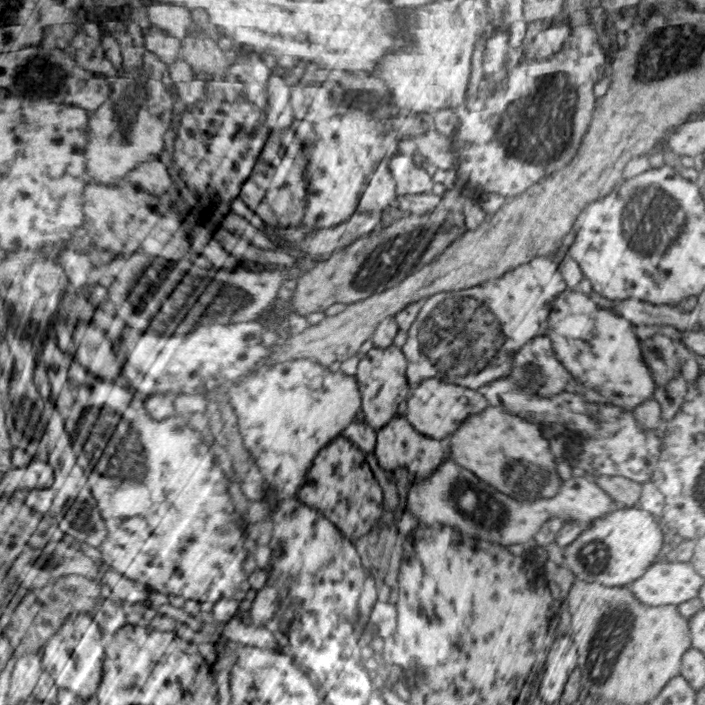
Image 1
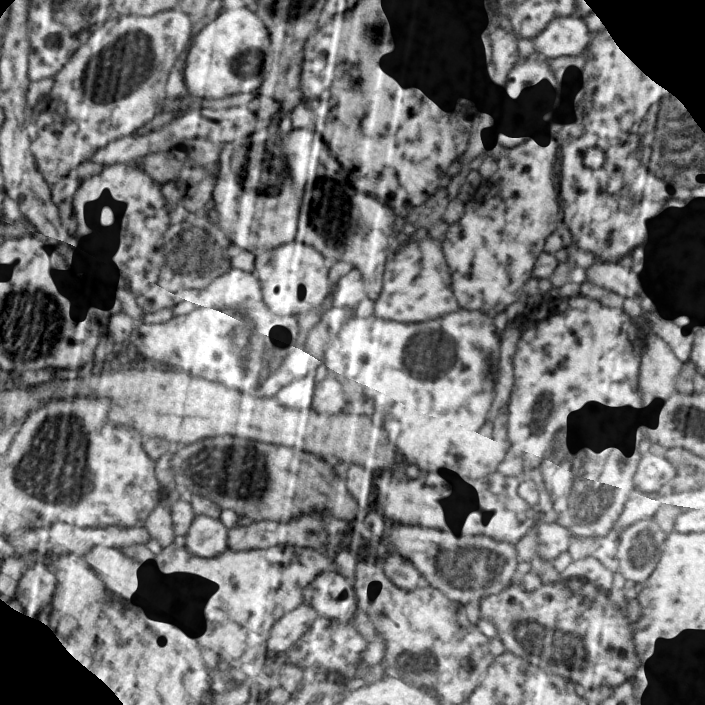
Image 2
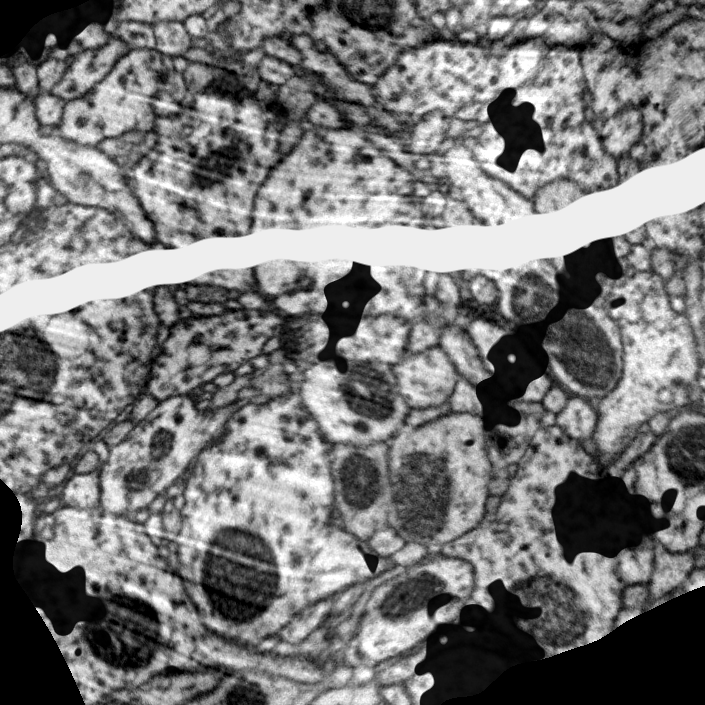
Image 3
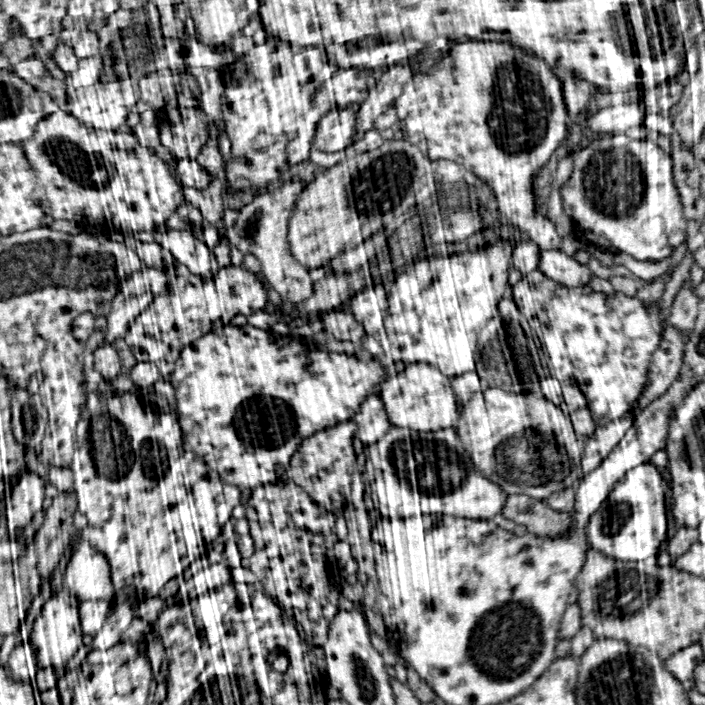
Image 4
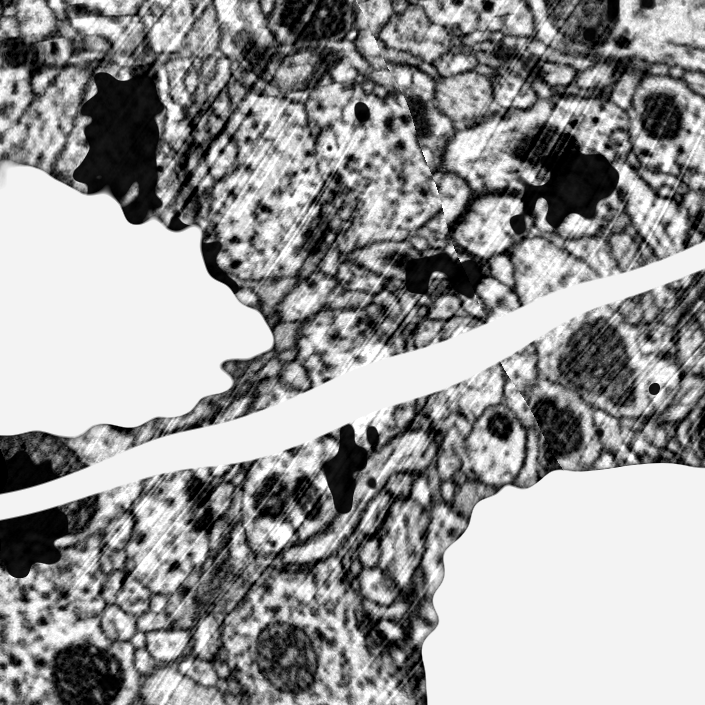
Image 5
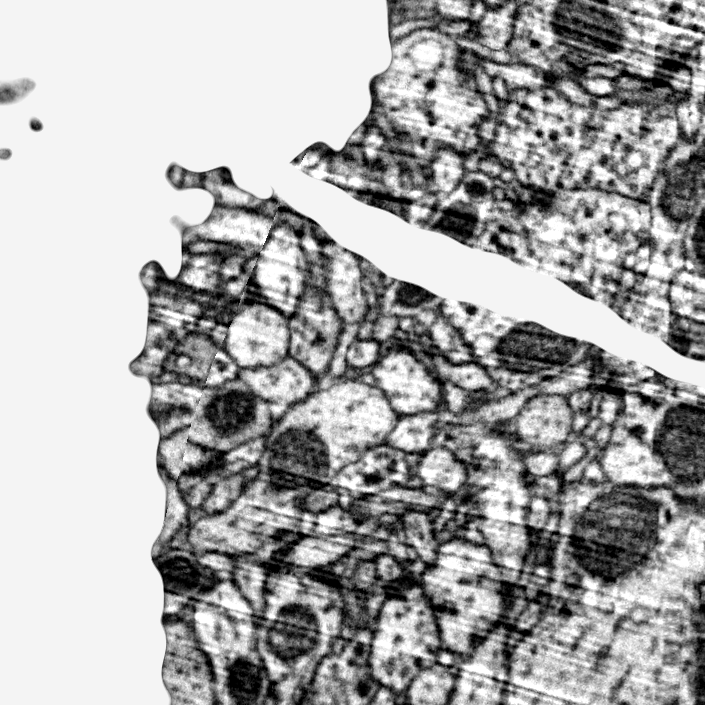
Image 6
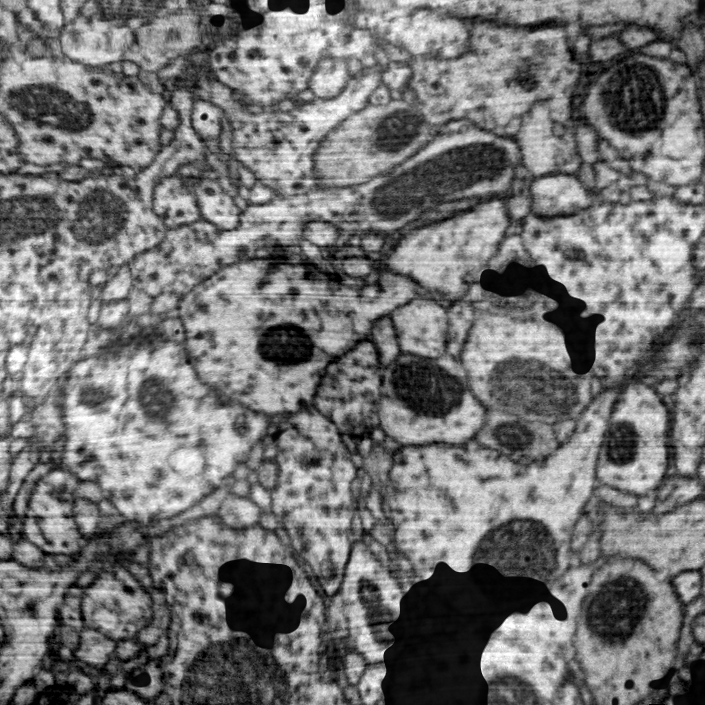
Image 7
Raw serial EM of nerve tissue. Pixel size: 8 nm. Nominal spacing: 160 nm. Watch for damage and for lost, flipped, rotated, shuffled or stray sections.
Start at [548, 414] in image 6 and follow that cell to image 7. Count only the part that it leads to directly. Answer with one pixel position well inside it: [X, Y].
[379, 137]

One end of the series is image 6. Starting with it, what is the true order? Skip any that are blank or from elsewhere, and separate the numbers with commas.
6, 5, 3, 7, 4, 2, 1

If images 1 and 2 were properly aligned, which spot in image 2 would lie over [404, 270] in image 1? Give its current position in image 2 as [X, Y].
[262, 455]

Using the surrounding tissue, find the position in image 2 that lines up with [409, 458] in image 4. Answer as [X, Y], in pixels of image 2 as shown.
[341, 242]

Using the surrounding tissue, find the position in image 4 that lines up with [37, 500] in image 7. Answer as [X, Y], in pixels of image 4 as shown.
[53, 586]

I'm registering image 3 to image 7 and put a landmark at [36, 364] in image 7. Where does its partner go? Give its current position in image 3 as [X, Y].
[215, 27]

